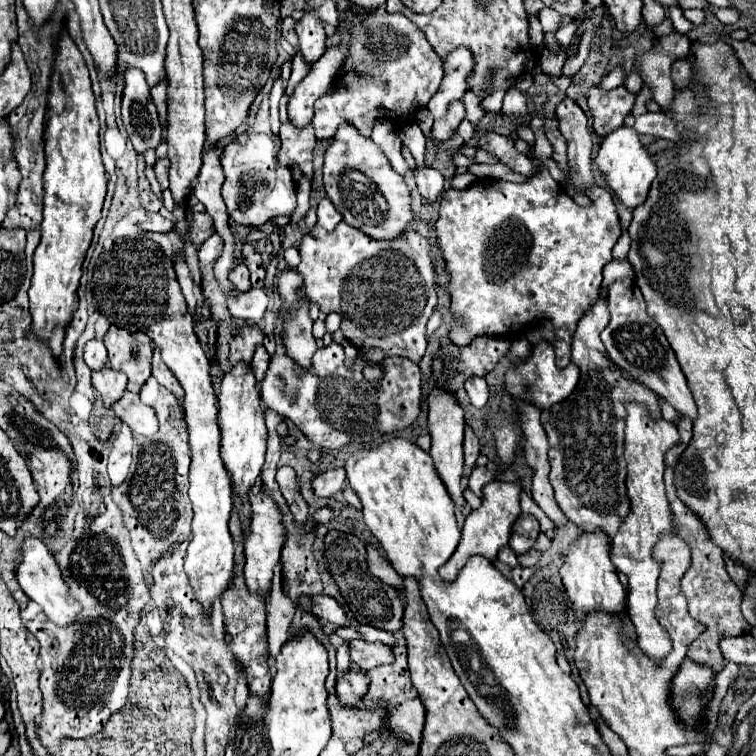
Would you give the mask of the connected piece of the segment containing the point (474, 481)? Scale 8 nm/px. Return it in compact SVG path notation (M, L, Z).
M475 467L471 475L469 475L467 485L469 485L469 489L471 489L477 497L481 497L483 485L489 483L489 481L493 481L493 479L495 479L495 473L493 473L493 471L489 471L489 469L485 469L485 467Z

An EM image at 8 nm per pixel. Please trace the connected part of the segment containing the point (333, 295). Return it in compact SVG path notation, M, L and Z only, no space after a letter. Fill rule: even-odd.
M341 221L331 233L321 225L315 225L307 235L303 235L299 253L301 263L297 271L303 275L303 295L317 303L321 313L341 315L341 331L345 339L363 351L369 347L381 347L385 355L405 355L415 363L421 361L427 347L425 323L435 309L437 297L433 265L429 259L429 243L419 231L407 229L397 239L377 241L345 221Z

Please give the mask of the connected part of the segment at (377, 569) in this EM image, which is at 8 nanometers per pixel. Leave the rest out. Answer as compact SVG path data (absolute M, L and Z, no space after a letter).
M367 543L367 563L369 563L369 571L377 579L381 579L385 585L393 587L403 597L403 579L395 573L391 563L381 557L381 553L377 551L377 547L373 543Z

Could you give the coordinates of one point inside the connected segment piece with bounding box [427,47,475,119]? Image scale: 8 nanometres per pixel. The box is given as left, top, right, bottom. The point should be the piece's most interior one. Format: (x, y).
(458, 66)

